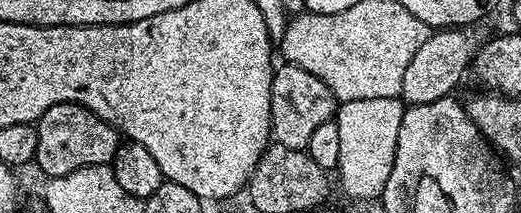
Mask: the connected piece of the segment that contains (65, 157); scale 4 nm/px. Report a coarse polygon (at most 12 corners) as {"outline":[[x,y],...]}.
{"outline":[[76,103],[37,120],[34,166],[65,177],[110,164],[121,136]]}

